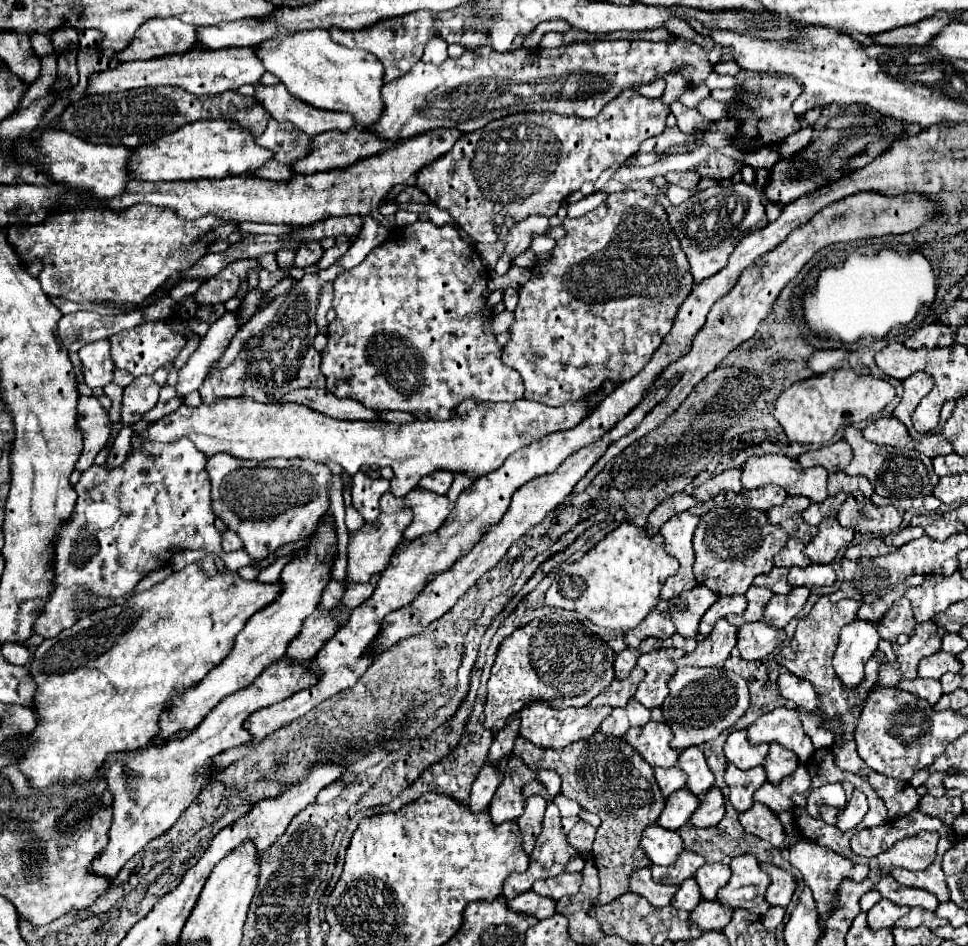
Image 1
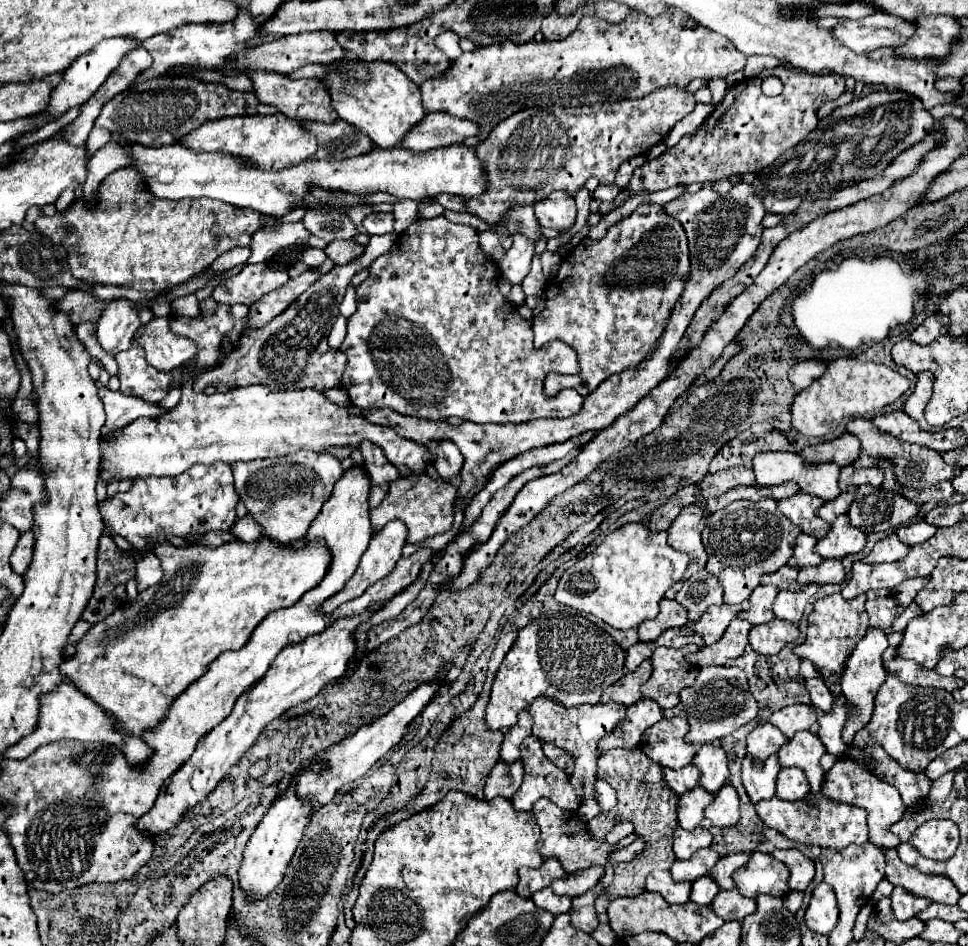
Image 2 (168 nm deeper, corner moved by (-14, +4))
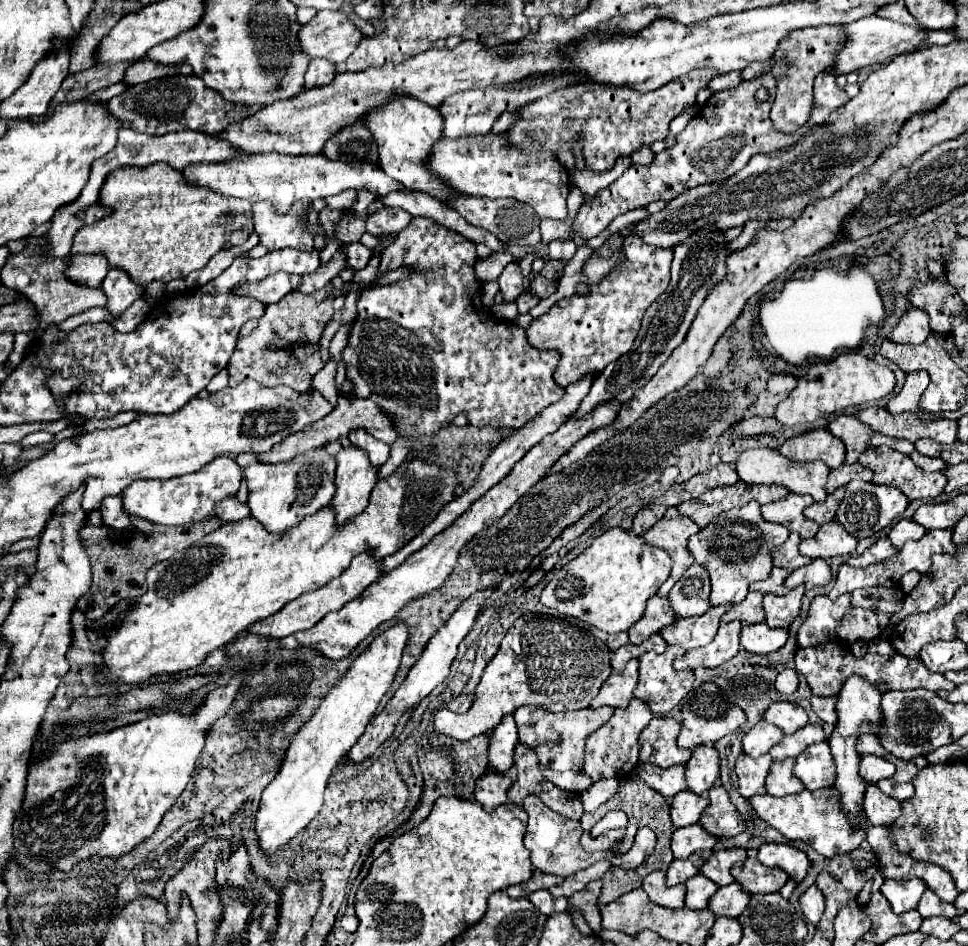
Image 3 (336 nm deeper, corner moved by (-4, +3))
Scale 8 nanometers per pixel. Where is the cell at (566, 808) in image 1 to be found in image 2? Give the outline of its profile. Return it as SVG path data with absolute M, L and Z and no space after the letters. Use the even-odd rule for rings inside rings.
M539 697L531 703L529 715L533 717L533 735L569 751L575 757L575 771L571 775L571 785L577 795L587 801L595 793L595 771L597 771L597 743L605 735L609 735L617 723L625 715L625 707L619 703L597 703L597 705L577 705L577 707L563 707L561 703Z

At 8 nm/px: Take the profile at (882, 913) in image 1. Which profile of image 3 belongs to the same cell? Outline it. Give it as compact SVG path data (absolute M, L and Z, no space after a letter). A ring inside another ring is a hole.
M909 878L909 880L885 880L881 894L889 900L895 914L907 912L917 908L919 898L927 890L927 884L921 878Z

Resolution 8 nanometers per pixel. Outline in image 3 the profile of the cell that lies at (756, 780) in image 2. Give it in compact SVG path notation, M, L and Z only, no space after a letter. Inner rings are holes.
M741 754L735 764L735 772L739 778L739 792L743 798L751 798L755 794L765 794L765 778L771 768L771 756L765 754L761 758L751 758Z

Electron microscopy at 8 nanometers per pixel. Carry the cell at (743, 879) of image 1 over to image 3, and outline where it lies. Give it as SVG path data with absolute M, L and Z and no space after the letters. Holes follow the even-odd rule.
M749 858L745 864L733 866L733 876L749 894L779 892L781 886L789 880L785 870L765 868L757 858Z

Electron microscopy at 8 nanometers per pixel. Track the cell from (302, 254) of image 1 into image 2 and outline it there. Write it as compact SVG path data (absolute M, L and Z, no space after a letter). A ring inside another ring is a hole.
M335 239L335 241L331 241L323 251L325 251L325 255L327 255L333 263L345 265L345 263L349 263L351 259L355 259L355 257L359 257L359 255L363 253L363 245L357 245L357 243L353 243L353 241Z

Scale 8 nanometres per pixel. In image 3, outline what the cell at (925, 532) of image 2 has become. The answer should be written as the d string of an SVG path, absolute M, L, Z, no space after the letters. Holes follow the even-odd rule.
M899 520L891 528L891 532L889 532L889 540L893 542L895 548L903 548L903 544L907 540L919 540L923 534L925 534L925 528L919 526L917 522L913 522L913 520Z

